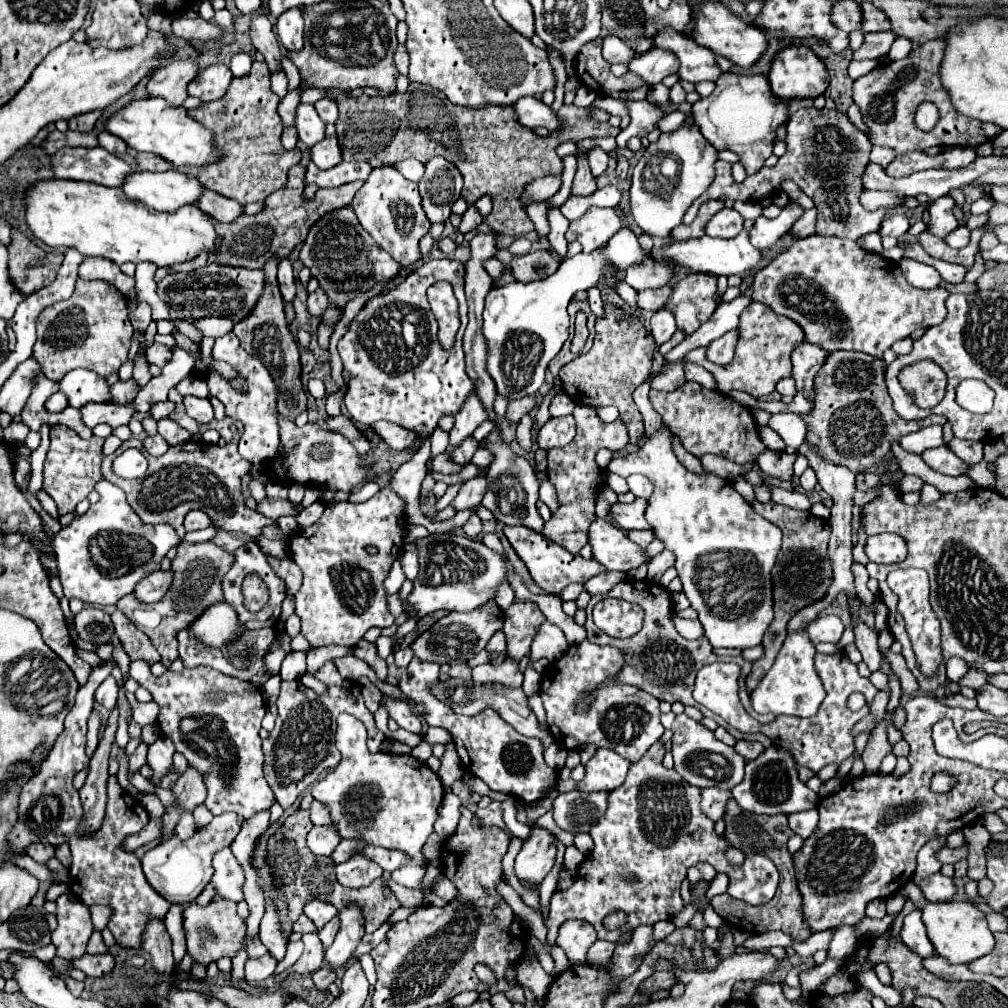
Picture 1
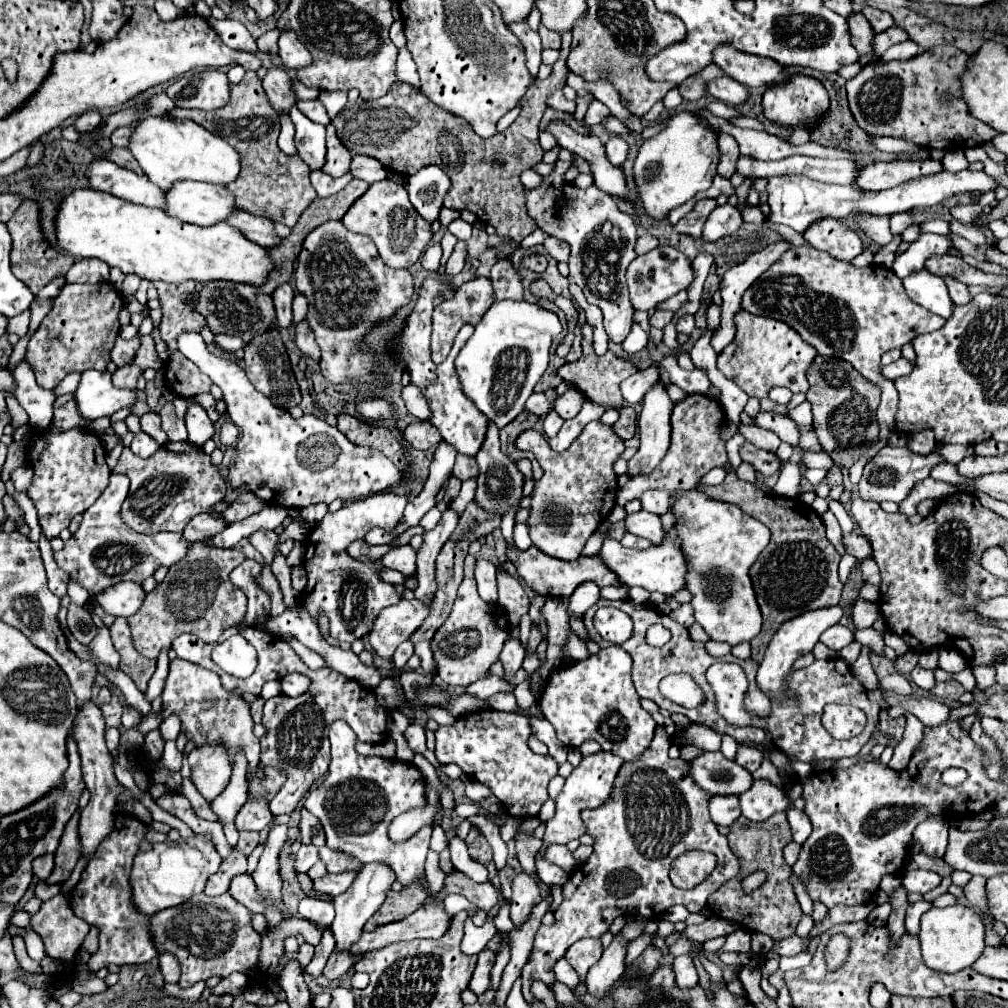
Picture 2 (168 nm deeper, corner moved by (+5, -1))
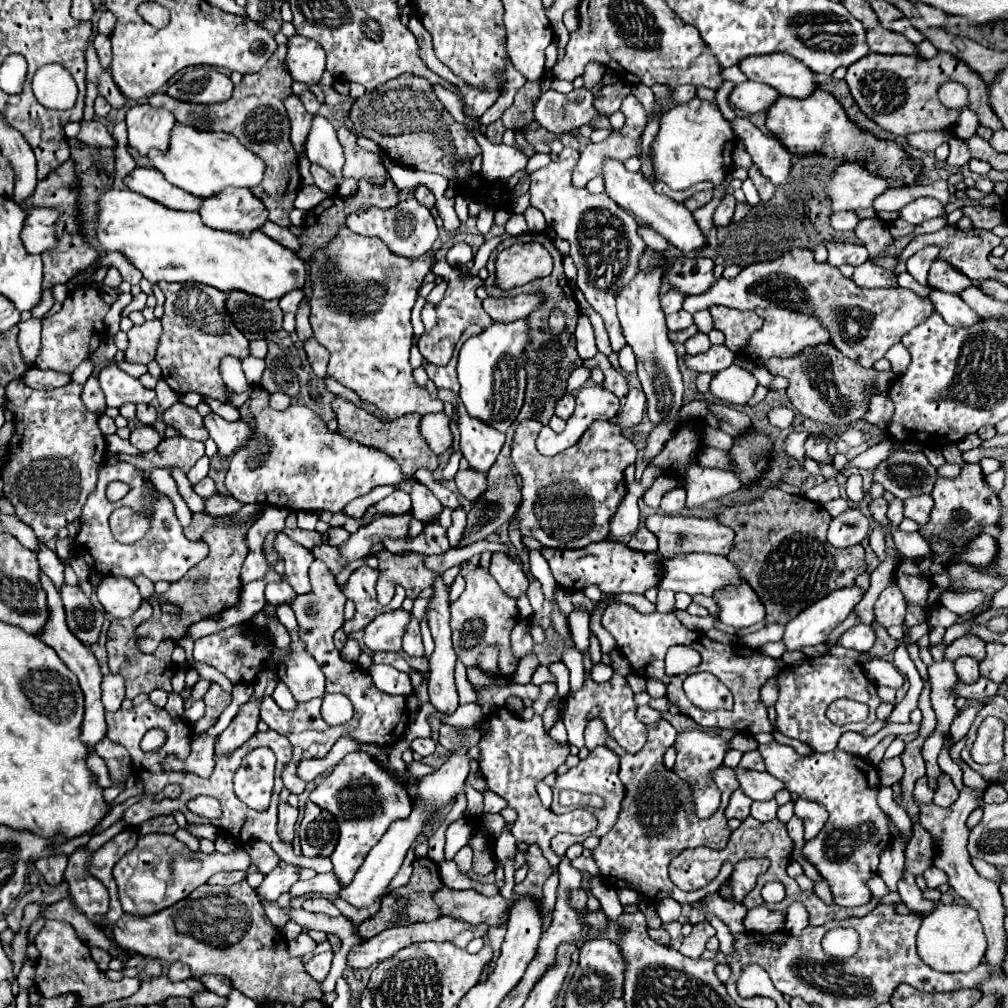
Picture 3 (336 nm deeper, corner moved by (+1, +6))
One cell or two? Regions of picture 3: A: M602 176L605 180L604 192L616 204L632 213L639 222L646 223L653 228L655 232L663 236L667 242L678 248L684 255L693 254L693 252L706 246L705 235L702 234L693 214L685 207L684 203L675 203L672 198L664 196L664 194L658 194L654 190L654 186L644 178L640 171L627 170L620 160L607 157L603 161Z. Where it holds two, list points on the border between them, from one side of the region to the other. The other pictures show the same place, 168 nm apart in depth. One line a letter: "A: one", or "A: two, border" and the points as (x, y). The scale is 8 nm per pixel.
A: one

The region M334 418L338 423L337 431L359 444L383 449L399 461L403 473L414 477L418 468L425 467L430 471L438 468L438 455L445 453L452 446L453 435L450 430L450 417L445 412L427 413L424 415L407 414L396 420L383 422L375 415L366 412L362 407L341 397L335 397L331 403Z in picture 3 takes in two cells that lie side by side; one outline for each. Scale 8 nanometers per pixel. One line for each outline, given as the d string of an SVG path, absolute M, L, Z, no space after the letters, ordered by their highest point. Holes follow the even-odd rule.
M335 397L331 406L334 418L339 425L337 431L347 438L359 442L359 444L383 449L387 454L394 456L395 460L399 461L403 473L414 477L418 468L425 467L430 471L438 468L438 455L431 451L419 432L420 415L411 413L393 421L383 422L370 412L366 412L362 407L357 407L353 402L341 397Z
M445 412L420 415L419 432L435 455L445 453L452 447L453 435L449 419Z

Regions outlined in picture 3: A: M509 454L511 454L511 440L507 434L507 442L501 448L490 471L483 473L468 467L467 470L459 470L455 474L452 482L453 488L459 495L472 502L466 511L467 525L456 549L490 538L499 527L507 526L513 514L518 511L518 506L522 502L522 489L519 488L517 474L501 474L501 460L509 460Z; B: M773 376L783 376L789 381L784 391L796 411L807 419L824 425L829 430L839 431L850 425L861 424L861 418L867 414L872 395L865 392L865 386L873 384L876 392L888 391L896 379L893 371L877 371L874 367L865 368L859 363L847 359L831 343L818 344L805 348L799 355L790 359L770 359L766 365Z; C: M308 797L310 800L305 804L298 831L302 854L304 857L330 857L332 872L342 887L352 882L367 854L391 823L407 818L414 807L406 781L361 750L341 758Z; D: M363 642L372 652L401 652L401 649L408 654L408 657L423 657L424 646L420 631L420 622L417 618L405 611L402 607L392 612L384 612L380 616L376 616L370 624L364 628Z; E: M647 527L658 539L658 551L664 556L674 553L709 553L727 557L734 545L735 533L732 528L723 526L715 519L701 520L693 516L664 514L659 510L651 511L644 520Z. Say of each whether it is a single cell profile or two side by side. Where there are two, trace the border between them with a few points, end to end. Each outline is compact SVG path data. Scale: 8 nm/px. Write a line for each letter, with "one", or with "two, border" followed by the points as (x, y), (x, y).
A: two, border (486, 473), (485, 489), (472, 503)
B: one
C: two, border (309, 801), (313, 801), (321, 808), (326, 809), (335, 818), (338, 835), (330, 856)
D: two, border (412, 617), (402, 635), (402, 648)
E: one

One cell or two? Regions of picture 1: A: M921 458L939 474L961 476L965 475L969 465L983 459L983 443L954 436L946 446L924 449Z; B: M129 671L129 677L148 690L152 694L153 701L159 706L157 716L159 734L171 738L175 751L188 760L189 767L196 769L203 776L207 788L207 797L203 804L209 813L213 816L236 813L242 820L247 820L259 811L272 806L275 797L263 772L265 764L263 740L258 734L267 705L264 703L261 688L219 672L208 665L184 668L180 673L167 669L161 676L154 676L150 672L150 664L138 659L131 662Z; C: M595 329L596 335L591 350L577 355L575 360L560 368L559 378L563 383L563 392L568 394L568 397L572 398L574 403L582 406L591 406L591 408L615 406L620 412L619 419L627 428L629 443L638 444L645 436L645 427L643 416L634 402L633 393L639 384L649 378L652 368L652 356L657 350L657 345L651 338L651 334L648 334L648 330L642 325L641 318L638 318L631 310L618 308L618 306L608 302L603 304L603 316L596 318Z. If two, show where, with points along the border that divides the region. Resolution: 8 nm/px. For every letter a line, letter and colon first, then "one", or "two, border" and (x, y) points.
A: two, border (947, 445), (957, 456), (968, 465)
B: one
C: one

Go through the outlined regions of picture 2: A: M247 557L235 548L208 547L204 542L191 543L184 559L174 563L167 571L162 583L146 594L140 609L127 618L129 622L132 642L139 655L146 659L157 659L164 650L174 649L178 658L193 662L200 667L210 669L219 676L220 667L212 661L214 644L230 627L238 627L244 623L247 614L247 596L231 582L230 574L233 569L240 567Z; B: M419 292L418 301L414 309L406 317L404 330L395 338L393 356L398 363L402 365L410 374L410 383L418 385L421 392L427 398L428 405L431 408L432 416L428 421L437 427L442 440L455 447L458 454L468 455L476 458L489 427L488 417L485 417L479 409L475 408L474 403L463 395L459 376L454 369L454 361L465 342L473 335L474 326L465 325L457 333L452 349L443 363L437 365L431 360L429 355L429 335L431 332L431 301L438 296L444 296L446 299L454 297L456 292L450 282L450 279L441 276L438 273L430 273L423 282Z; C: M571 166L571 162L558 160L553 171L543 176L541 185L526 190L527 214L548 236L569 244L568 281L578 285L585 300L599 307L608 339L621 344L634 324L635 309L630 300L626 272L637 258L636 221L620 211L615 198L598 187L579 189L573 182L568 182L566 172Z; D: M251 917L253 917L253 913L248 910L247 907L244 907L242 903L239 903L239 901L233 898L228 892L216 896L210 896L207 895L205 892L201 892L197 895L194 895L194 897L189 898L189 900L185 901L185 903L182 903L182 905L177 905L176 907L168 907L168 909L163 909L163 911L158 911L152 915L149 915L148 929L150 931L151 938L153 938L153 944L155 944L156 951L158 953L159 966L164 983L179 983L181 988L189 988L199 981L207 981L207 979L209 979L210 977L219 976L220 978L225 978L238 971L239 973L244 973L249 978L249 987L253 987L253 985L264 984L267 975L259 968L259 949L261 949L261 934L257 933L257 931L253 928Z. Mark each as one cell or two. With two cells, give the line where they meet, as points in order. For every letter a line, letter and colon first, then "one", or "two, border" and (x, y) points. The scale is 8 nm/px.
A: two, border (213, 644), (204, 642), (191, 632), (183, 632), (172, 641), (170, 645), (172, 648)
B: one
C: one
D: two, border (158, 954), (165, 951), (175, 957), (180, 967), (179, 982)

